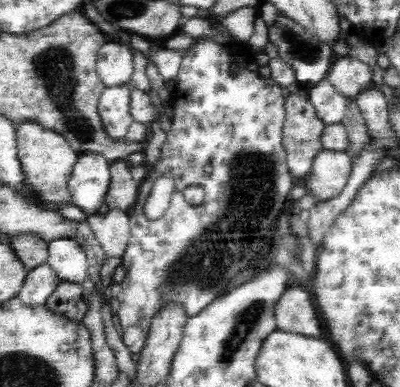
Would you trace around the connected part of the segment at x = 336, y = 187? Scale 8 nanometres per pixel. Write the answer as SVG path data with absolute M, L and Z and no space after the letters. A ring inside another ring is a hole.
M323 149L315 156L309 171L307 191L317 202L330 200L345 188L351 171L352 161L345 151Z

